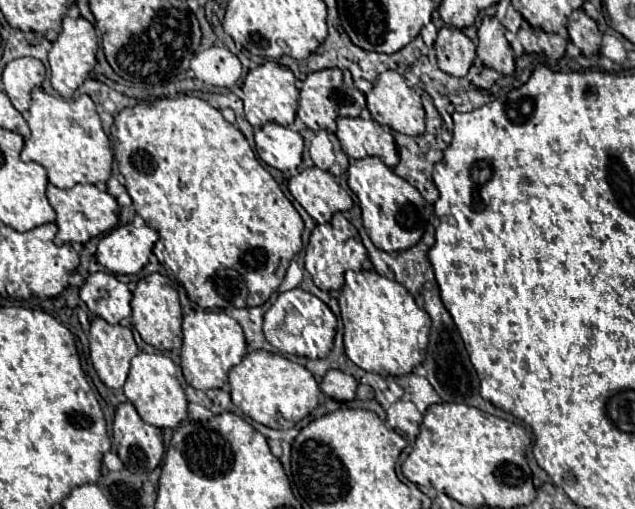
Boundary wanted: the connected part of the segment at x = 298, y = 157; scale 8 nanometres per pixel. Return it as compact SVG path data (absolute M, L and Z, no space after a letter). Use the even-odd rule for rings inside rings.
M266 123L254 131L258 157L280 171L292 171L302 163L304 139L278 123Z

